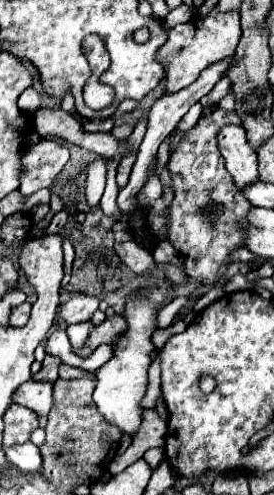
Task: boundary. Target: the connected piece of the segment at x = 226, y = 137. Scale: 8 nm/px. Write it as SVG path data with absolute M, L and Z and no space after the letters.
M230 126L220 132L220 154L226 160L226 170L234 178L234 184L240 192L244 192L250 184L258 182L258 160L256 152L246 144L244 128Z

